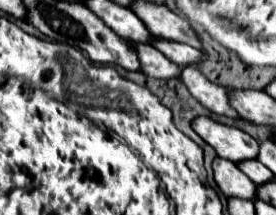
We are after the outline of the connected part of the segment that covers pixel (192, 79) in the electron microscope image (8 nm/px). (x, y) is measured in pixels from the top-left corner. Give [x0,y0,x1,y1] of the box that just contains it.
[181,66,241,118]

